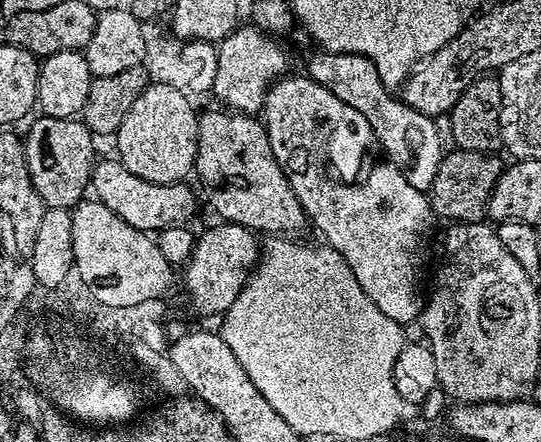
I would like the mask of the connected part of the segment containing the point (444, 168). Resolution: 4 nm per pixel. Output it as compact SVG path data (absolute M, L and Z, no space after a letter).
M458 148L452 151L448 151L434 169L435 177L431 180L429 191L431 211L436 217L444 216L447 222L482 221L491 202L491 191L503 173L504 161L484 151Z

